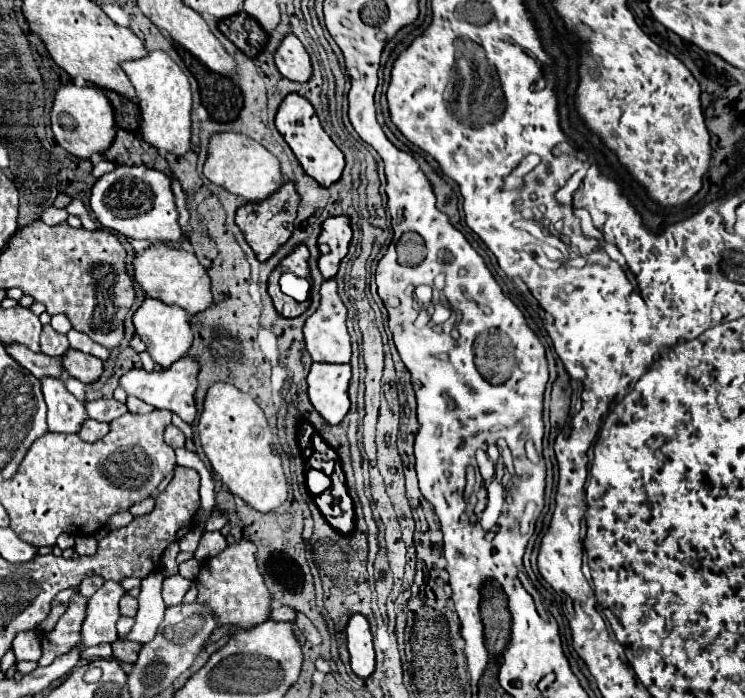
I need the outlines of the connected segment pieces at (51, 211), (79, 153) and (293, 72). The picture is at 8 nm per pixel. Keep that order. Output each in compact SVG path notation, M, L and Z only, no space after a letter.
M45 208L43 214L41 214L41 220L47 222L47 224L57 224L57 222L63 222L67 220L67 212L65 210L59 210L59 208Z
M73 82L61 86L55 94L53 108L51 108L51 130L55 136L55 142L63 146L69 154L77 158L89 158L91 154L101 154L105 148L109 148L113 136L115 136L115 120L113 120L113 108L111 102L105 98L103 90L95 86L75 86Z
M287 34L281 40L281 46L277 48L273 62L275 62L277 70L293 82L307 82L311 76L309 54L305 52L303 44L293 34Z

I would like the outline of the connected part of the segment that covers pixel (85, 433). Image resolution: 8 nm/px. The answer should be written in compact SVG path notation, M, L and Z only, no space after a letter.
M85 420L81 424L81 430L77 432L77 436L83 438L85 442L97 442L107 432L109 432L109 424L103 424L103 422L97 422L97 420Z

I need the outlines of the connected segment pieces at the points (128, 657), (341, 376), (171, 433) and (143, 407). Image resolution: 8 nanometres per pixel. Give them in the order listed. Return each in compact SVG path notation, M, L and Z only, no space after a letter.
M117 640L111 646L113 646L113 658L123 660L123 662L135 662L137 654L141 650L141 644L137 644L137 642L123 642L123 640Z
M313 364L307 376L309 400L329 424L339 424L349 412L349 364Z
M169 424L165 428L165 442L171 446L171 448L181 448L185 444L185 434L175 426L175 424Z
M129 396L125 404L127 404L129 412L133 412L133 414L147 414L147 412L153 410L149 404L145 404L145 402L141 402L139 398L133 398L133 396Z

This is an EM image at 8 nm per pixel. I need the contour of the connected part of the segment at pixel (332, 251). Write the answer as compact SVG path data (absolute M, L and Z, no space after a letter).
M333 216L323 222L323 230L319 234L319 270L325 280L337 274L341 258L347 254L347 246L351 240L351 226L347 216Z

